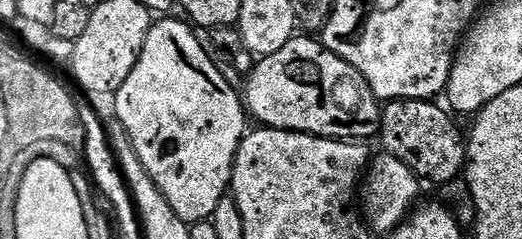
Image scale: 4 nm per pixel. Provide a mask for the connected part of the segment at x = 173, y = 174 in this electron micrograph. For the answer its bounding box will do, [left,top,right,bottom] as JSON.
[113,19,249,223]

